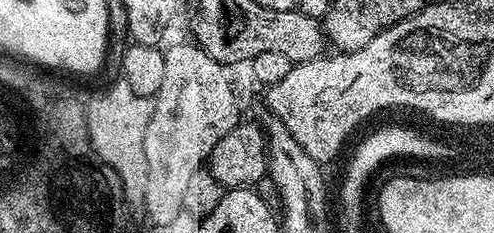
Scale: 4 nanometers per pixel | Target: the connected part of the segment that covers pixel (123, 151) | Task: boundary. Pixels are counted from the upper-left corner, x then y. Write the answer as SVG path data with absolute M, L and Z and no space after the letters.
M115 79L111 88L98 92L88 100L86 123L90 127L90 140L98 157L112 165L122 179L122 188L127 197L145 197L146 179L150 177L150 167L144 150L144 134L154 113L154 102L149 96L136 94L124 79Z

